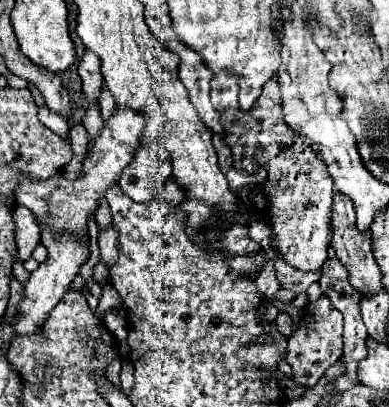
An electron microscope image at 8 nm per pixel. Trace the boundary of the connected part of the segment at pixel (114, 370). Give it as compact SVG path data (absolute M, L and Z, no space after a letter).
M114 358L114 360L106 366L106 378L108 378L116 388L120 388L118 376L120 376L120 358Z

